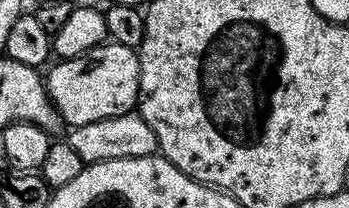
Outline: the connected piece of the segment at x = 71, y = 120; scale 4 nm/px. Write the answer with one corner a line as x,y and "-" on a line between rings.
105,42
78,58
60,60
54,64
46,72
48,97
52,99
63,123
72,128
133,111
140,99
140,58
135,48

